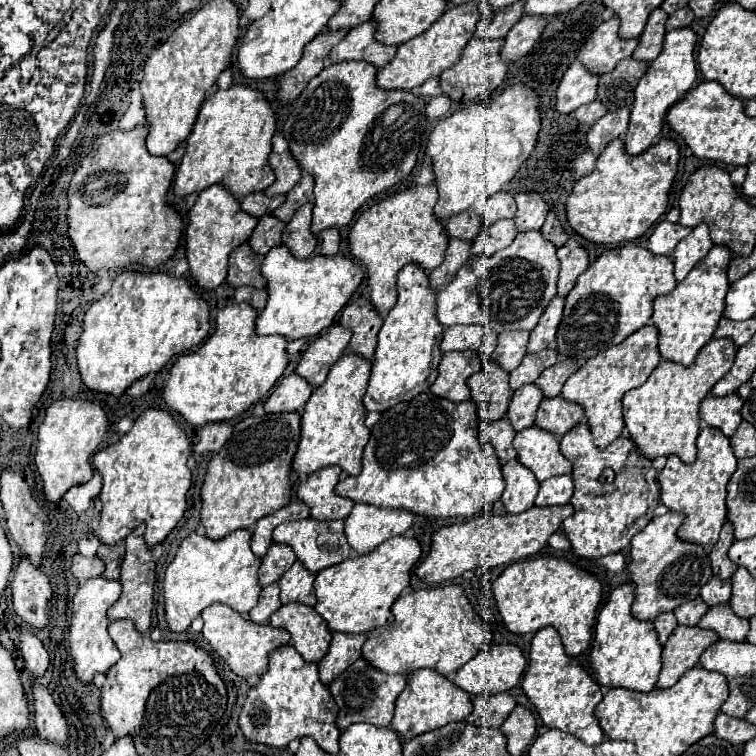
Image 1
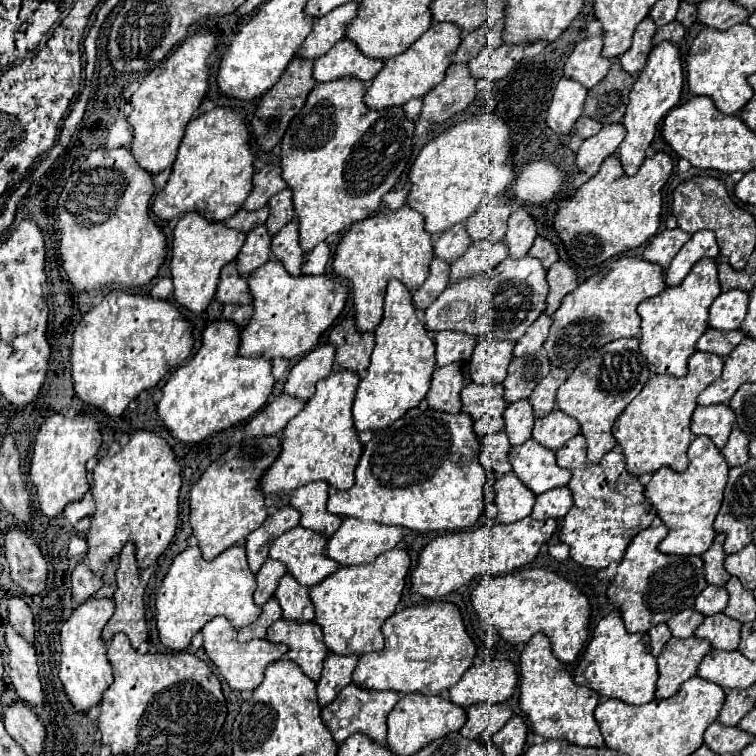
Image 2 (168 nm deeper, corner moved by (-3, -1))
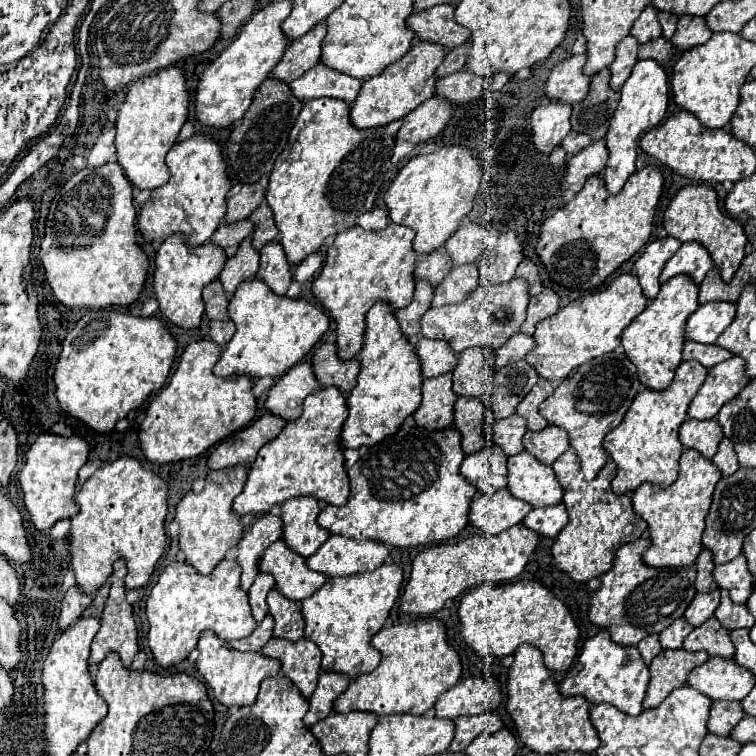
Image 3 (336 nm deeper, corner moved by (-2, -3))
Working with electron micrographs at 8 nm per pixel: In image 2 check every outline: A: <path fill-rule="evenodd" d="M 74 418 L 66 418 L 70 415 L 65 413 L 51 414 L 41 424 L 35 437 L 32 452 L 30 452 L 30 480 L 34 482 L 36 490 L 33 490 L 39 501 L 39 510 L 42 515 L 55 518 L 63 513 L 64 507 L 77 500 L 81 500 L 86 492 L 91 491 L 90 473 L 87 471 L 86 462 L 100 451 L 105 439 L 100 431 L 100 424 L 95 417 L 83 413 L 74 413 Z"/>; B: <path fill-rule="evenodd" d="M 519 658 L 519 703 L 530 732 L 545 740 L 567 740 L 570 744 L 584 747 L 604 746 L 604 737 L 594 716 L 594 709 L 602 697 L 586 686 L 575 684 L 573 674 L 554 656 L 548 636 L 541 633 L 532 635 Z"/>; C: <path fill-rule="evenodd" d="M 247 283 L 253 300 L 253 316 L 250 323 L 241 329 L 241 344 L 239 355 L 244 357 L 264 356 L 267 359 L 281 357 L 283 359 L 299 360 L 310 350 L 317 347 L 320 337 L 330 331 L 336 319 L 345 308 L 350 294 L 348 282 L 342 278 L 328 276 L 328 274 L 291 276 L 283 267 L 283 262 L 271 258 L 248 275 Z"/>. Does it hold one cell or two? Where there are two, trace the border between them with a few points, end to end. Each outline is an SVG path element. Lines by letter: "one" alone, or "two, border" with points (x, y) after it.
A: one
B: one
C: one

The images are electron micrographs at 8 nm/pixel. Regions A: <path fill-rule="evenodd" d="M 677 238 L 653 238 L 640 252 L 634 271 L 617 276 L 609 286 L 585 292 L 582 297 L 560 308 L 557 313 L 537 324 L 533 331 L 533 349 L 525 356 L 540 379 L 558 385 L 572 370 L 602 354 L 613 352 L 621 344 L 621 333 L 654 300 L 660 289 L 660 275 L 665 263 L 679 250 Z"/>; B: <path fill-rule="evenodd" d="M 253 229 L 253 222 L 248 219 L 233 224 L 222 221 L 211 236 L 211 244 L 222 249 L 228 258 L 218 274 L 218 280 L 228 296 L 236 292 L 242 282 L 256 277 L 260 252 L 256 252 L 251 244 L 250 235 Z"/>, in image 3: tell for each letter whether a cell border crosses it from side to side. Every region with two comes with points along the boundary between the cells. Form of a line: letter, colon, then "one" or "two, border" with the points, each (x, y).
A: two, border (633, 272), (640, 287), (647, 301)
B: two, border (249, 237), (245, 237), (238, 244), (236, 251), (228, 259)

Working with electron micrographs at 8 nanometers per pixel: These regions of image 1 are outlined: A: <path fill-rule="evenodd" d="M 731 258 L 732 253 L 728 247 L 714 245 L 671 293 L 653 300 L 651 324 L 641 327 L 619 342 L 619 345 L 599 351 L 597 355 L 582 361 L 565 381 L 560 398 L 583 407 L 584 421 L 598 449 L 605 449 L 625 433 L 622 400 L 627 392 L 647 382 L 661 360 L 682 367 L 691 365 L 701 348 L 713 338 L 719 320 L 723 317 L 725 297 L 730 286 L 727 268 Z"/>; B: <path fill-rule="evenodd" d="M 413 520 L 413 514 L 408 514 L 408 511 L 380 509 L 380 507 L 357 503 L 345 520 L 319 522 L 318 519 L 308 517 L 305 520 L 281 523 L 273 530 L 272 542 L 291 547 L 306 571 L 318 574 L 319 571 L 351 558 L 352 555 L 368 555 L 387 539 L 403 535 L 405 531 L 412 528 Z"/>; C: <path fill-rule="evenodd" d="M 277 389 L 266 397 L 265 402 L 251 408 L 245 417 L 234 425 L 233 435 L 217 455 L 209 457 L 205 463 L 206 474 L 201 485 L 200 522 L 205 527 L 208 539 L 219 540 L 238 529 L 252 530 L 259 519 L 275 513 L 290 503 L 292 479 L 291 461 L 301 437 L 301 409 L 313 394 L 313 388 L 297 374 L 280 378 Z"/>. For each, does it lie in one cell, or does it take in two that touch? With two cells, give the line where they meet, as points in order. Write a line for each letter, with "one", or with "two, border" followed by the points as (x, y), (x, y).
A: two, border (651, 323), (657, 332), (656, 349), (662, 359)
B: two, border (344, 520), (343, 533), (346, 543), (353, 554)
C: two, border (262, 404), (263, 409), (268, 413), (299, 412)

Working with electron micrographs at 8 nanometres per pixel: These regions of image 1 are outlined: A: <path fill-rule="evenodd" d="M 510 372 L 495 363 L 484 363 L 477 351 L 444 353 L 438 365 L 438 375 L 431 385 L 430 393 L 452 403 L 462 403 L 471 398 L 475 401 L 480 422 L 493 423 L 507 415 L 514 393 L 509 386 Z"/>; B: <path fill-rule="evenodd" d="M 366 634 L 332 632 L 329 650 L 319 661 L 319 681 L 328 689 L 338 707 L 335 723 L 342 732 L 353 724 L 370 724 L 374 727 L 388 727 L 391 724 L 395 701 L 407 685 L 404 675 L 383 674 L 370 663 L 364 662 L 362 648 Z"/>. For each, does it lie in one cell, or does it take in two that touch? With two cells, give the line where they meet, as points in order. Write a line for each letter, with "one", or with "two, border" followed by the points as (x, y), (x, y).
A: two, border (484, 363), (466, 382), (470, 397)
B: two, border (361, 658), (357, 658), (327, 685)

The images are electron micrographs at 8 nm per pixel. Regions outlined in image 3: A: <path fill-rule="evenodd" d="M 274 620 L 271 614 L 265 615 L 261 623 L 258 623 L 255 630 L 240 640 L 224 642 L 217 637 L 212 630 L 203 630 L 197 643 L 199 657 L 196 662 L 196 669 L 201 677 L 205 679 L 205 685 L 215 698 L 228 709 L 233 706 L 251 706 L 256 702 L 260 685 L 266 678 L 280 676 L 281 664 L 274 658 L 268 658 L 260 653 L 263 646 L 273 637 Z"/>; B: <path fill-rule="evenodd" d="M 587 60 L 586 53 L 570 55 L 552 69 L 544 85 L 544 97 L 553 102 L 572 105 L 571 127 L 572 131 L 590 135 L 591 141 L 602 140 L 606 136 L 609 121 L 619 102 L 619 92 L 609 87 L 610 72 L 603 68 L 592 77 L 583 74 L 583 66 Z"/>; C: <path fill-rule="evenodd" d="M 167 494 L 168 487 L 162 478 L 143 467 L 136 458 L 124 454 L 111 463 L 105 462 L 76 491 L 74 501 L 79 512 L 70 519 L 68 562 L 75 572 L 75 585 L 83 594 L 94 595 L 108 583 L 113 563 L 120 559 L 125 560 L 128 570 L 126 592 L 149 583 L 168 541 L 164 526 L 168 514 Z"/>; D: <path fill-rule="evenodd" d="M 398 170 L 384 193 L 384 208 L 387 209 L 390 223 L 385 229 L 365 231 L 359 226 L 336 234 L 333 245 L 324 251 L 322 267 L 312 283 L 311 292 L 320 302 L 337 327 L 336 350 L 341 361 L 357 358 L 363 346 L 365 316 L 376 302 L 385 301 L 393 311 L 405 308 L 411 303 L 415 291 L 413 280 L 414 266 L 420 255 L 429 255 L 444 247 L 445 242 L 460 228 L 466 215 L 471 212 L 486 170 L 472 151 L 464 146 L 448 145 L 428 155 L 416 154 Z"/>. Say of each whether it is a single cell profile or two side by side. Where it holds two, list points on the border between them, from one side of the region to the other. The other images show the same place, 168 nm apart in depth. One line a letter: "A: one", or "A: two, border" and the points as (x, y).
A: two, border (228, 645), (241, 651), (259, 652)
B: two, border (592, 77), (584, 97), (571, 104)
C: one
D: two, border (390, 223), (408, 226), (413, 231), (414, 237), (411, 245), (419, 255)

